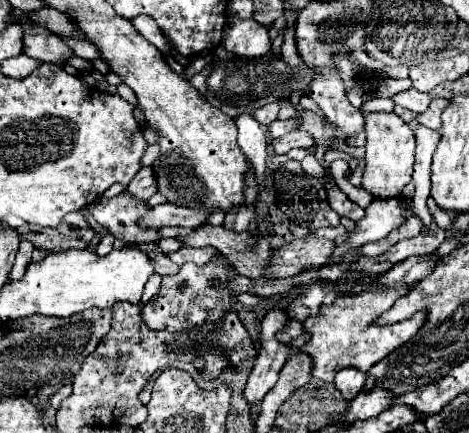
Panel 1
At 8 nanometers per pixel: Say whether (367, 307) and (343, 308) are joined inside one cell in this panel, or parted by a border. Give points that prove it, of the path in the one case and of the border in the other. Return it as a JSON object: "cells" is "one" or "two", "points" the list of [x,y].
{"cells":"one","points":[[354,314]]}

